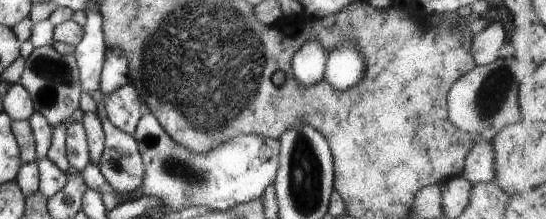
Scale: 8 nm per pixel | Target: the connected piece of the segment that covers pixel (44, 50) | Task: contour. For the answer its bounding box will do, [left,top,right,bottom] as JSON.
[19,44,83,128]

